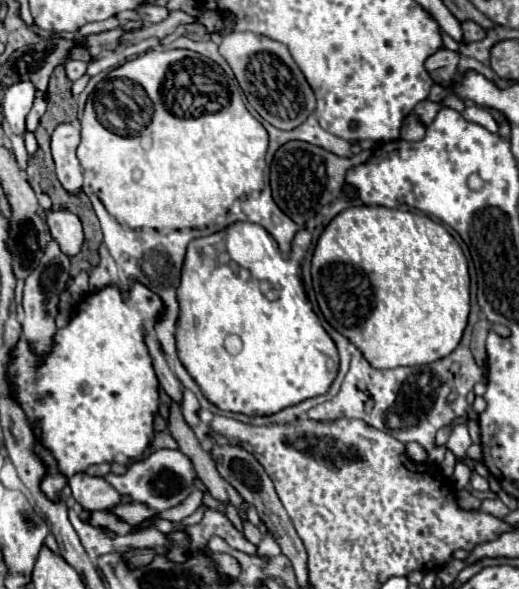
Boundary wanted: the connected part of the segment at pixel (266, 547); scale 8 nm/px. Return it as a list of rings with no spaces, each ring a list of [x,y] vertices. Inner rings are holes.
[[[267,532],[263,536],[263,540],[261,540],[261,544],[257,548],[259,548],[259,552],[257,552],[259,556],[277,556],[279,554],[279,546],[277,546],[277,542],[275,542],[271,532]]]

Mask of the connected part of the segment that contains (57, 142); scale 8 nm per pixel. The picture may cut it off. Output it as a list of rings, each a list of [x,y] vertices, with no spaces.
[[[59,124],[51,134],[51,152],[57,166],[57,176],[63,188],[71,194],[81,192],[83,172],[75,156],[79,146],[79,128],[73,124]]]

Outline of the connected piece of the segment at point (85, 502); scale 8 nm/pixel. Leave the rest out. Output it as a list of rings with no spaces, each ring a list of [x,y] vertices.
[[[77,472],[69,478],[69,487],[73,498],[87,510],[111,510],[121,502],[121,496],[105,478],[89,476],[87,472]]]

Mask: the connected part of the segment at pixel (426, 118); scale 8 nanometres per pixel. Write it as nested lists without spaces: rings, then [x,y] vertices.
[[[426,99],[420,102],[414,109],[414,113],[417,114],[421,122],[425,124],[425,126],[429,126],[431,122],[435,119],[435,116],[441,109],[442,105],[440,103],[436,103]]]

